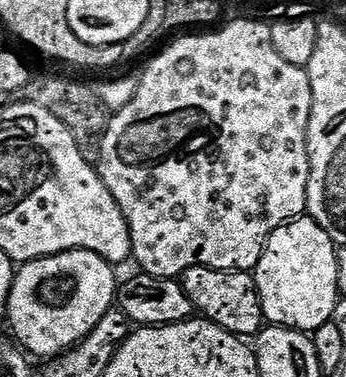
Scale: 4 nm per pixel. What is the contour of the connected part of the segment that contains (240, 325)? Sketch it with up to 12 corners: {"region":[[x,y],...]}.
{"region":[[192,267],[179,282],[194,308],[238,337],[265,314],[250,272]]}

